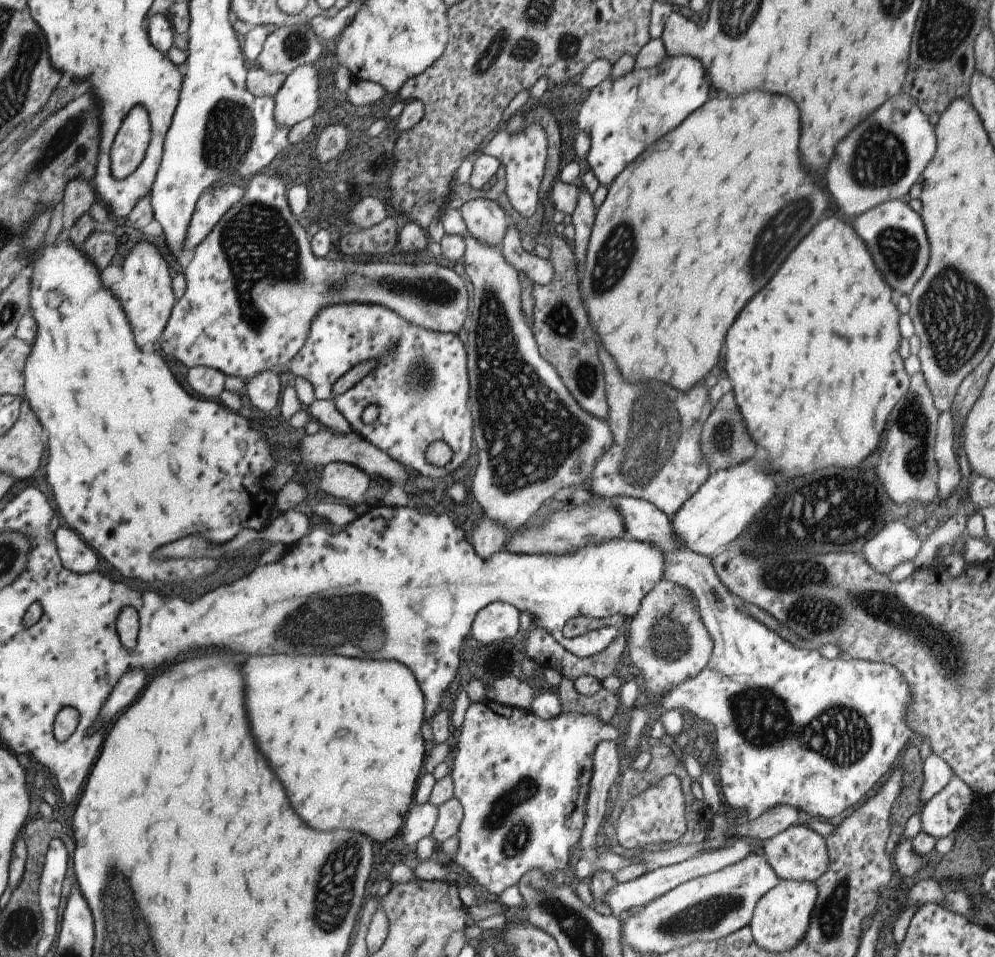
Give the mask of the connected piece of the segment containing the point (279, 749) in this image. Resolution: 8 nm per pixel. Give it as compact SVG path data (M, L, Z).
M274 654L274 656L250 656L246 660L246 666L242 666L242 672L246 674L246 700L248 700L248 718L252 724L254 738L260 746L260 750L266 754L272 770L282 780L286 794L290 798L290 804L294 810L298 810L300 818L306 820L308 826L322 830L340 824L344 828L360 830L372 836L378 844L380 840L390 840L400 834L401 827L410 808L414 803L413 794L416 790L417 780L421 777L423 762L427 754L422 737L422 724L424 724L424 695L414 673L400 662L394 660L366 660L366 658L346 658L347 655L337 654Z

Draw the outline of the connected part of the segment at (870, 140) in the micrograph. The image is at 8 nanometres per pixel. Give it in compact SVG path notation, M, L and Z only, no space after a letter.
M908 94L892 96L864 122L850 130L834 150L834 158L826 170L826 188L832 194L835 212L846 220L848 216L860 216L882 203L907 197L910 188L916 184L918 176L934 156L936 142L936 132L929 121L929 115L920 112L918 104Z

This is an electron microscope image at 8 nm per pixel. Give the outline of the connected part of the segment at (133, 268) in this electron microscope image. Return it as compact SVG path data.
M138 240L121 267L124 278L122 282L112 286L112 292L120 298L122 306L126 306L126 316L134 326L136 344L140 348L148 344L158 344L177 301L172 293L173 278L170 276L168 264L154 244L148 240Z

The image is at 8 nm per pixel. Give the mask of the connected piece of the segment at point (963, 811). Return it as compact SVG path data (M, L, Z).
M956 775L924 806L922 831L940 839L952 834L962 825L969 812L974 796L971 788Z

